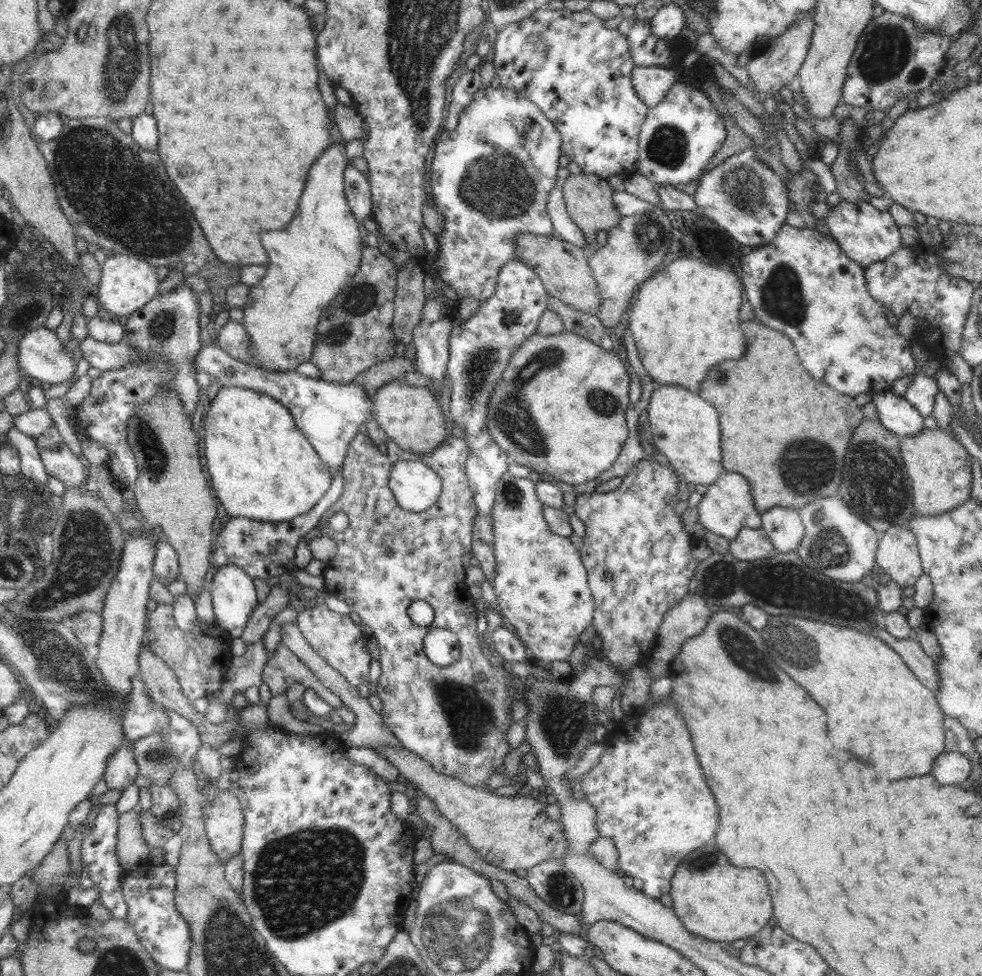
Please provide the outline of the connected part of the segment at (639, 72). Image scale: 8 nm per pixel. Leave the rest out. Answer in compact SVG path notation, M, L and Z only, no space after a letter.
M661 65L648 67L635 66L631 74L636 96L640 97L646 107L654 107L666 98L666 93L680 81L673 69Z

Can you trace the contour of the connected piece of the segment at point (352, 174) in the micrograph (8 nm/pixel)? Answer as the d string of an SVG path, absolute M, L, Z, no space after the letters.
M350 163L344 170L344 194L348 201L348 206L357 218L358 222L362 222L368 217L372 217L372 199L369 180L362 175Z

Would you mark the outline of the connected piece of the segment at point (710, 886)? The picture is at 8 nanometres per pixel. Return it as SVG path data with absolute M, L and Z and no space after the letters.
M714 844L690 852L676 868L670 883L675 916L688 931L716 942L749 939L768 925L772 918L772 900L762 872L754 868L736 868L724 854L716 854Z

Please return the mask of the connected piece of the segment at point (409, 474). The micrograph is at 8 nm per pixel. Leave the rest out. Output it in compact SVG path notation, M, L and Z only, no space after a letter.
M420 460L394 463L387 485L398 506L408 511L424 512L441 501L440 477Z

